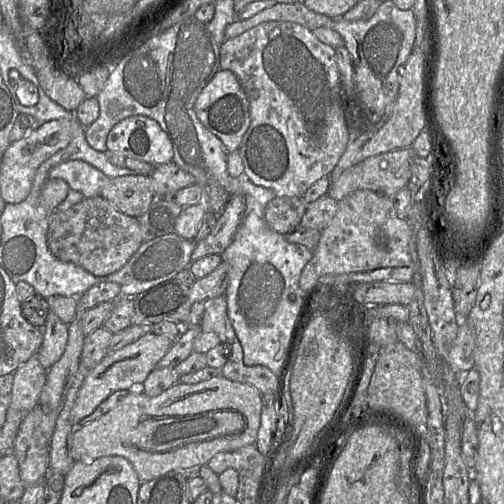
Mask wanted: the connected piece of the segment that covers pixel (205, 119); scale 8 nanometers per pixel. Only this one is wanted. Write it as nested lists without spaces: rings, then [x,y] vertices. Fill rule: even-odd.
[[[220,69],[198,95],[194,111],[200,122],[224,144],[228,153],[237,150],[250,125],[249,103],[236,75]]]

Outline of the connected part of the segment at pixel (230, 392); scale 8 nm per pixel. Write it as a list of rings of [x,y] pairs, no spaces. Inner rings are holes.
[[[221,374],[196,384],[183,384],[178,382],[156,397],[149,397],[140,390],[130,390],[129,394],[119,400],[117,405],[105,415],[81,427],[74,427],[71,435],[70,453],[74,461],[83,462],[92,462],[97,458],[105,456],[122,456],[132,464],[140,482],[144,483],[170,471],[183,471],[184,469],[191,467],[201,467],[203,465],[207,465],[210,459],[219,452],[230,452],[247,445],[256,444],[258,430],[260,427],[261,409],[262,395],[255,387],[246,383],[231,381],[226,379]]]

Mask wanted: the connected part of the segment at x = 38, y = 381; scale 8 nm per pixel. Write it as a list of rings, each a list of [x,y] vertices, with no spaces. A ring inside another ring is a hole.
[[[37,355],[21,364],[13,373],[12,392],[7,400],[9,406],[25,416],[39,402],[47,379],[47,370],[40,364]]]

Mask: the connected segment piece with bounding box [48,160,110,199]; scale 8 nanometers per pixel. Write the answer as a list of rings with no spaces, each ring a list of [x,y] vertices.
[[[82,160],[62,162],[48,173],[48,180],[62,179],[85,199],[97,197],[110,180],[103,172]]]

